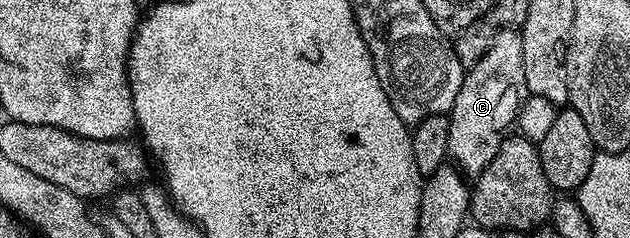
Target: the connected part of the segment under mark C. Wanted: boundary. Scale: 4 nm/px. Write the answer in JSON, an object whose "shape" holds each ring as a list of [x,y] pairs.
{"shape":[[[513,27],[500,30],[494,33],[485,52],[468,66],[459,95],[455,95],[453,110],[447,114],[451,123],[449,157],[466,178],[476,179],[487,163],[495,159],[499,147],[514,128],[526,96],[521,34]]]}

